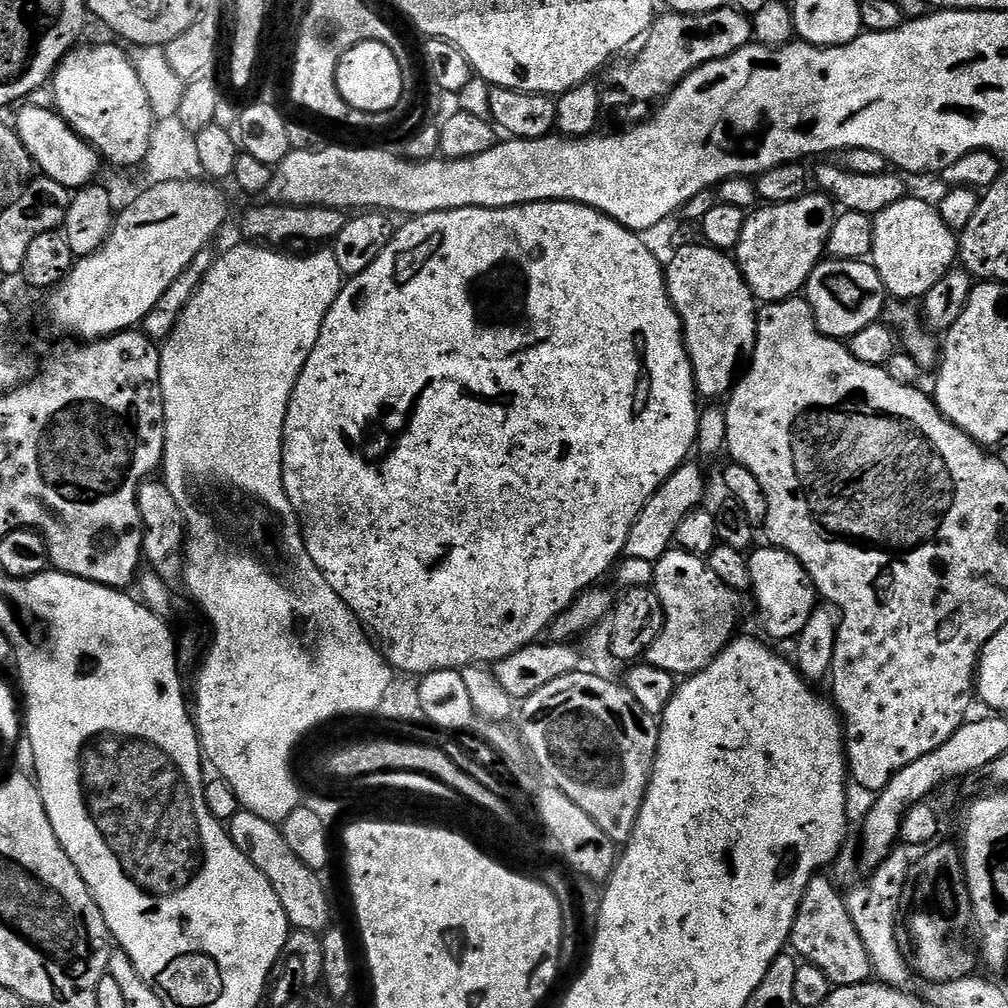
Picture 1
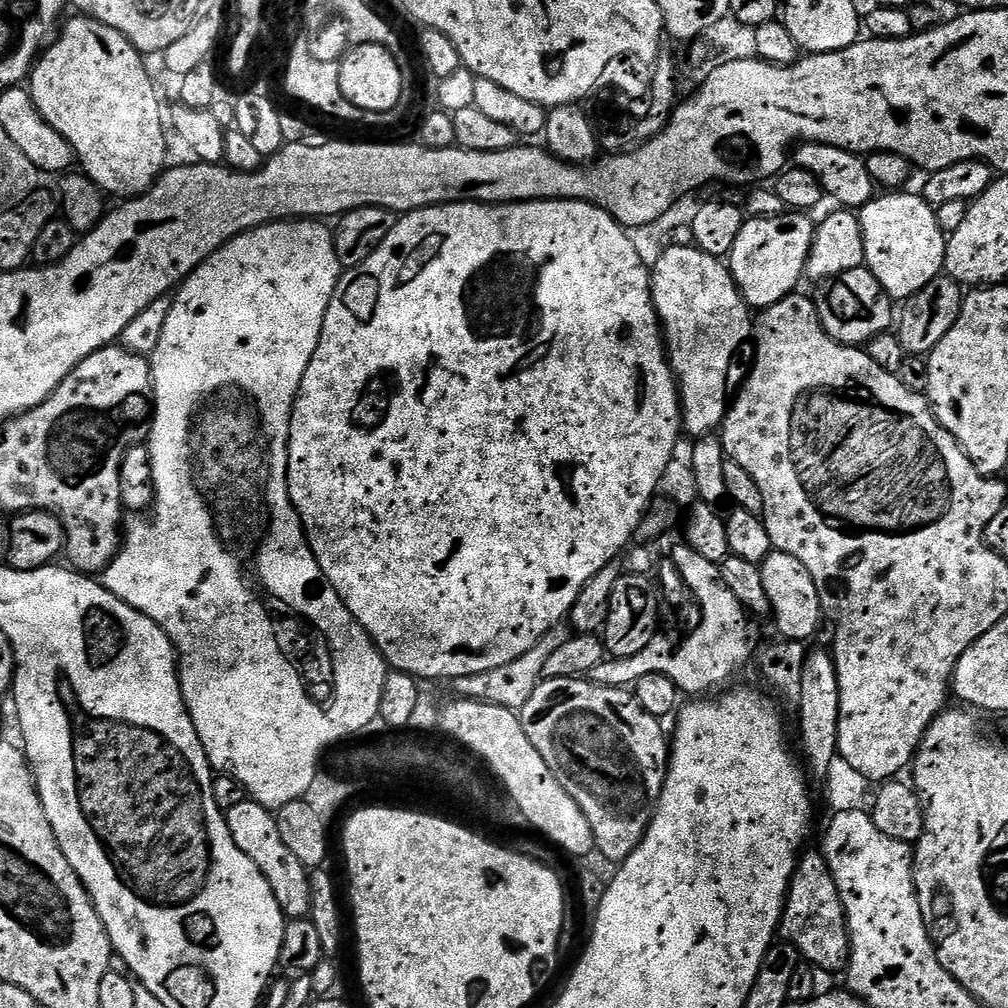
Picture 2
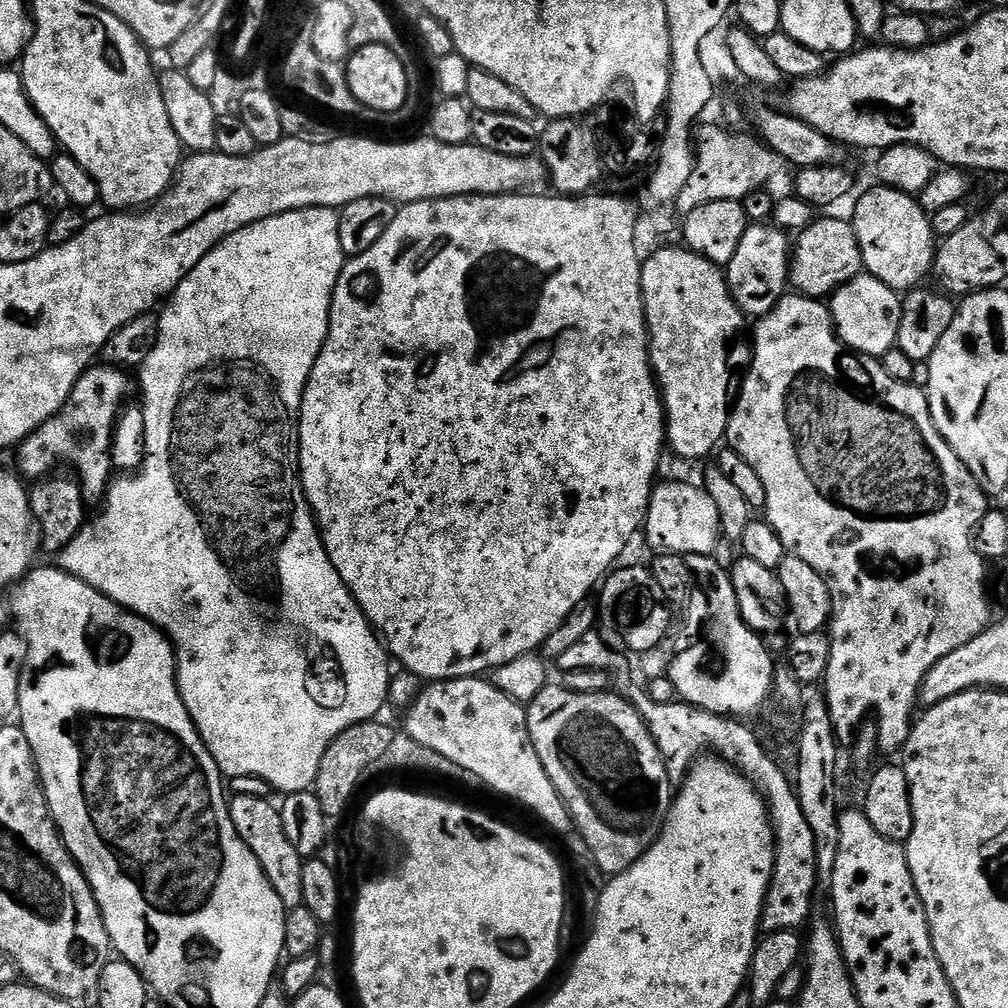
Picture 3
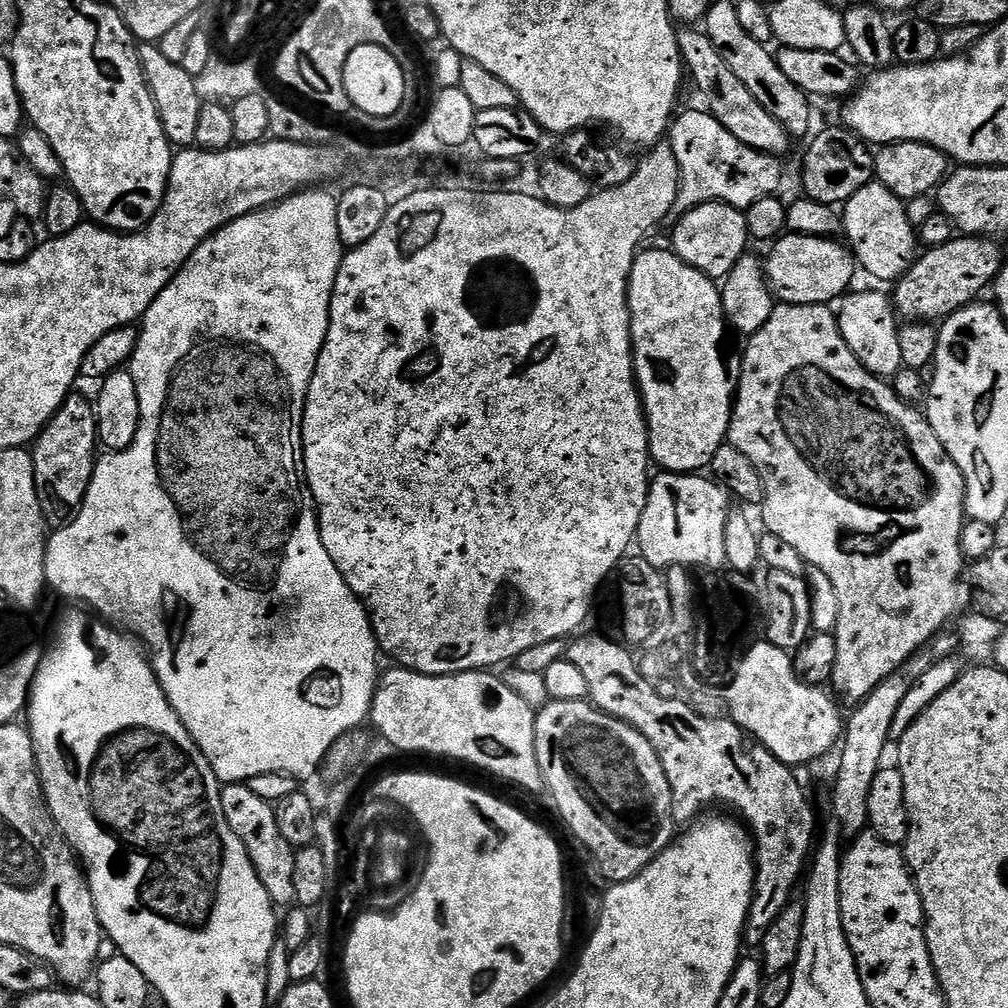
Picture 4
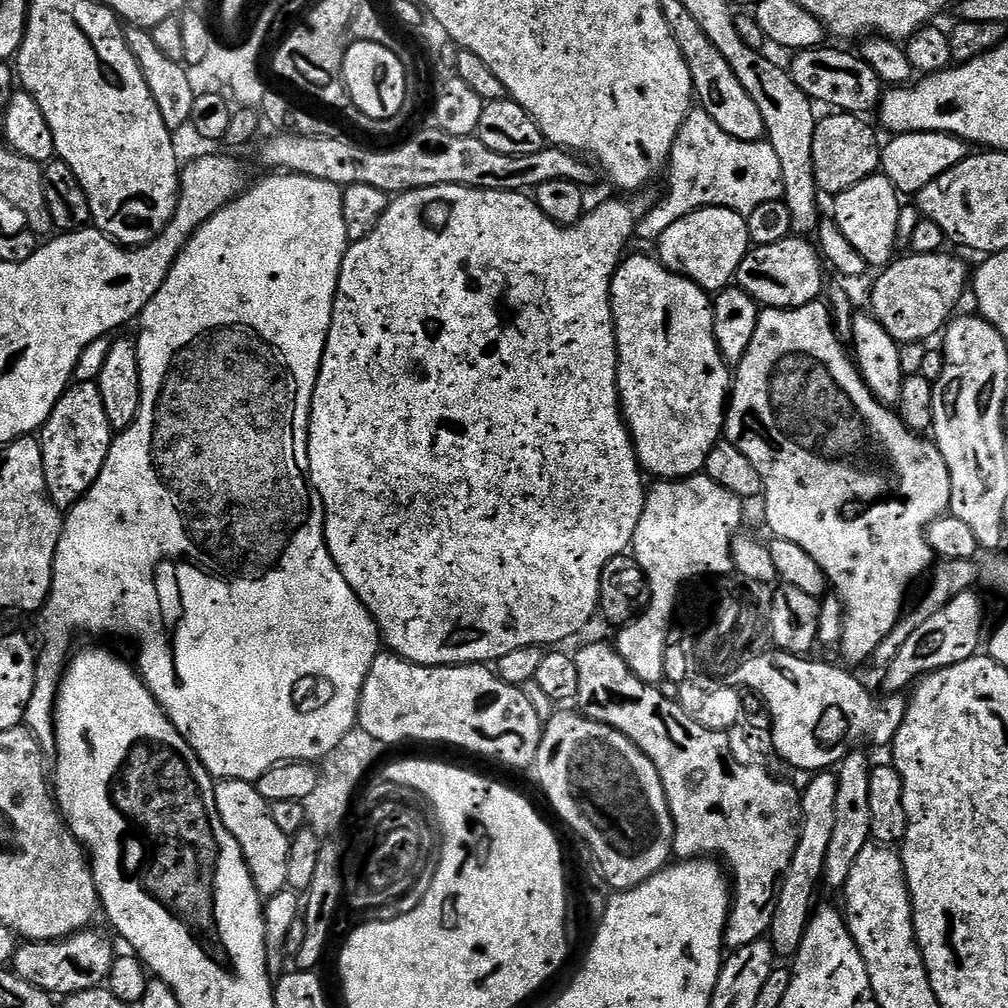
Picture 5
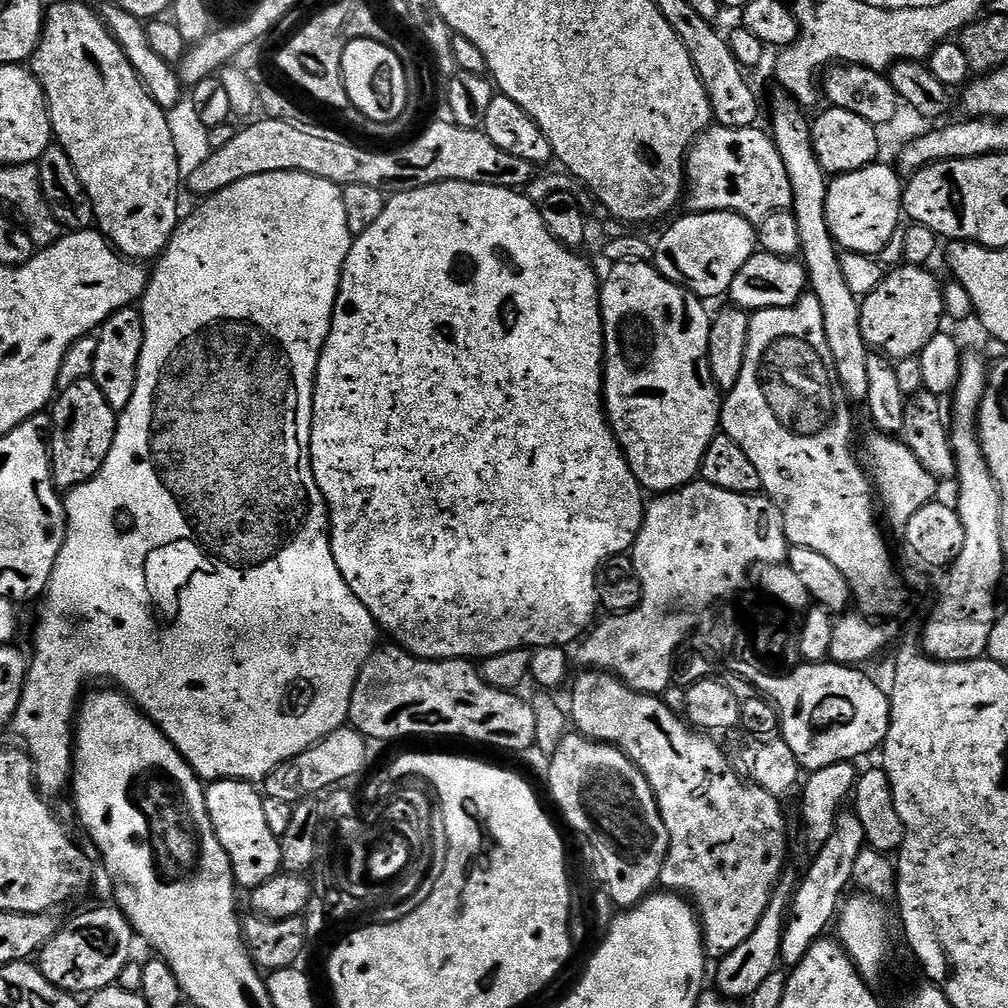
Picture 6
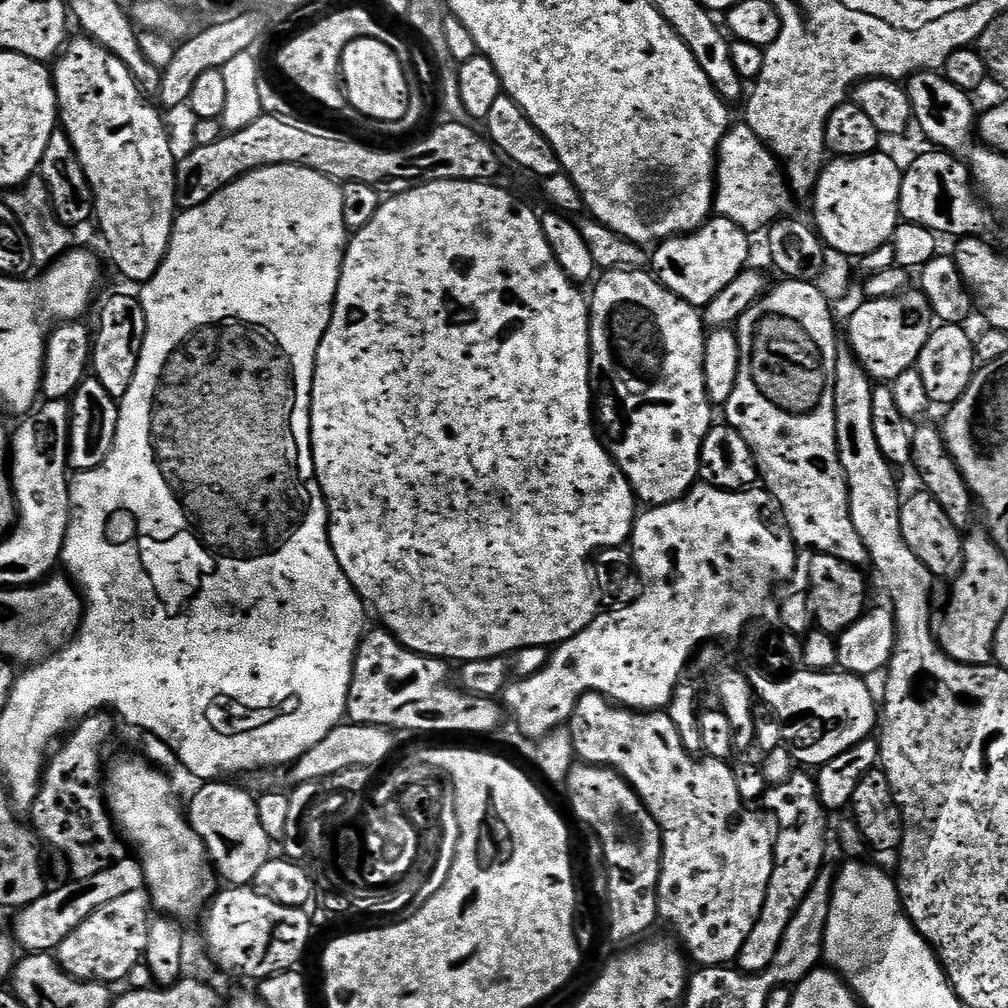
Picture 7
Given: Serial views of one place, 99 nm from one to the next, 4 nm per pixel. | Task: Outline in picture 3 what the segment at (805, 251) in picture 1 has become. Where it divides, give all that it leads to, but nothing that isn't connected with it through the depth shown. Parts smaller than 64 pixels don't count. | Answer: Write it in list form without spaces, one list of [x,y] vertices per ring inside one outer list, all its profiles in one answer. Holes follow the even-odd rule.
[[[764,222],[753,223],[742,234],[742,242],[738,242],[738,250],[734,250],[734,258],[726,266],[726,279],[730,294],[745,317],[759,318],[774,310],[790,284],[789,233]]]

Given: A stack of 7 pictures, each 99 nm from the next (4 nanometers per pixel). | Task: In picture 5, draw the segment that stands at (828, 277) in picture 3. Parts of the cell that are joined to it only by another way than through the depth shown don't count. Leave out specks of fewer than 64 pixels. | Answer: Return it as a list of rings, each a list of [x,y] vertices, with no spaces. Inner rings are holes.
[[[792,234],[770,245],[749,247],[736,271],[735,283],[764,308],[801,308],[823,297],[820,295],[824,292],[824,268],[826,264],[817,245]]]

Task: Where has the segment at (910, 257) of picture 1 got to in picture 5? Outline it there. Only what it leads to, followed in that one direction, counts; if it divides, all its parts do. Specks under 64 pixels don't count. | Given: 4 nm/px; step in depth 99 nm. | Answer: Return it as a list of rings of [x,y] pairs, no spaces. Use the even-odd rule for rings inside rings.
[[[877,174],[858,182],[858,186],[835,197],[833,204],[836,205],[833,206],[831,215],[836,221],[838,230],[846,234],[850,246],[854,246],[858,254],[862,254],[865,262],[870,266],[891,264],[898,252],[896,235],[898,234],[898,214],[902,207],[902,200],[896,187],[883,174]]]

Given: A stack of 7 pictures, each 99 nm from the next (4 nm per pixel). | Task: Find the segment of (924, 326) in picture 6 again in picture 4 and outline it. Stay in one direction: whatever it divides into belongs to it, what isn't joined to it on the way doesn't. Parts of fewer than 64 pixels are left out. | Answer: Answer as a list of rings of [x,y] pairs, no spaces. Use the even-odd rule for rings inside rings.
[[[957,235],[946,246],[929,248],[917,255],[912,269],[895,281],[894,307],[908,322],[940,322],[977,299],[984,287],[995,281],[1006,260],[1000,257],[995,239],[987,236]]]

